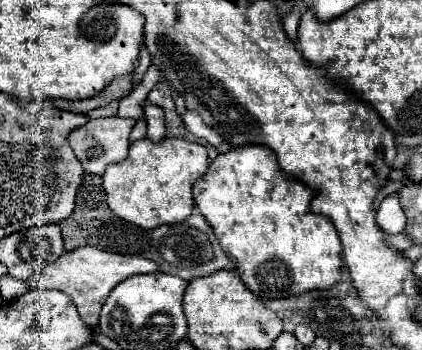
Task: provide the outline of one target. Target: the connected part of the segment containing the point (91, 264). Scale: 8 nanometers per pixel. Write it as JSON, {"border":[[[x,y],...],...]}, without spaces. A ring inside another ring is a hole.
{"border":[[[81,245],[73,251],[65,251],[57,261],[45,265],[41,271],[33,273],[27,281],[29,289],[59,289],[63,293],[67,293],[73,303],[79,309],[81,319],[89,325],[95,327],[99,321],[101,307],[103,301],[107,299],[107,295],[111,293],[111,289],[121,283],[123,279],[137,275],[137,273],[155,273],[157,265],[141,255],[119,255],[119,253],[111,253],[111,251],[103,251],[91,245]]]}

